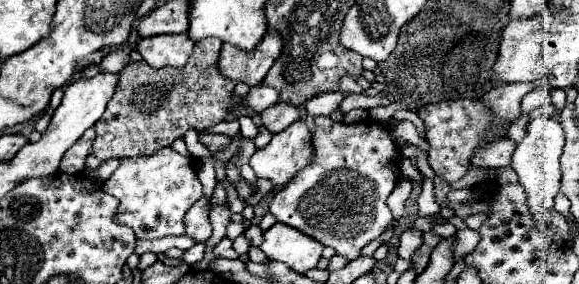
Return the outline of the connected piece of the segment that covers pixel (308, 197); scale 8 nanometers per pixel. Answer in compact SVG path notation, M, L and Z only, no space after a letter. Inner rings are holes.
M365 121L357 125L345 125L345 123L333 123L329 129L315 127L313 129L313 147L315 157L309 167L305 167L293 181L289 181L283 189L279 189L273 195L273 201L269 205L269 213L273 217L309 237L315 241L329 245L337 251L337 255L343 255L347 259L357 259L359 251L383 235L387 227L393 225L393 213L385 205L385 199L391 195L391 191L397 185L397 169L399 169L399 147L389 137L389 133L381 127L377 121ZM323 195L333 195L331 201L323 207Z

